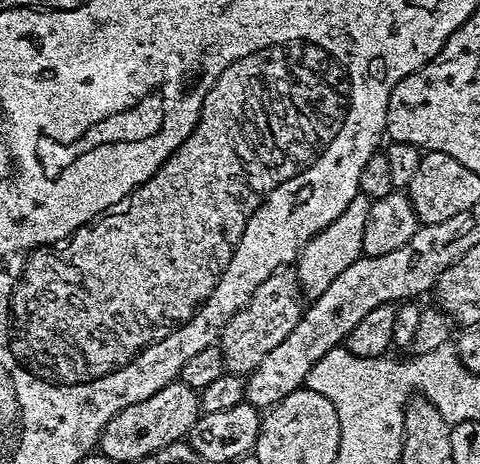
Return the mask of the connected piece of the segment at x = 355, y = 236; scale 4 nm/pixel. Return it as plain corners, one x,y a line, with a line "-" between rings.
359,193
348,201
348,207
334,221
329,223
322,231
311,235
310,239
298,253
296,260
296,270
298,282
307,300
313,301
348,269
362,255
362,245
364,243
364,221
368,221
368,209
371,200
367,195

